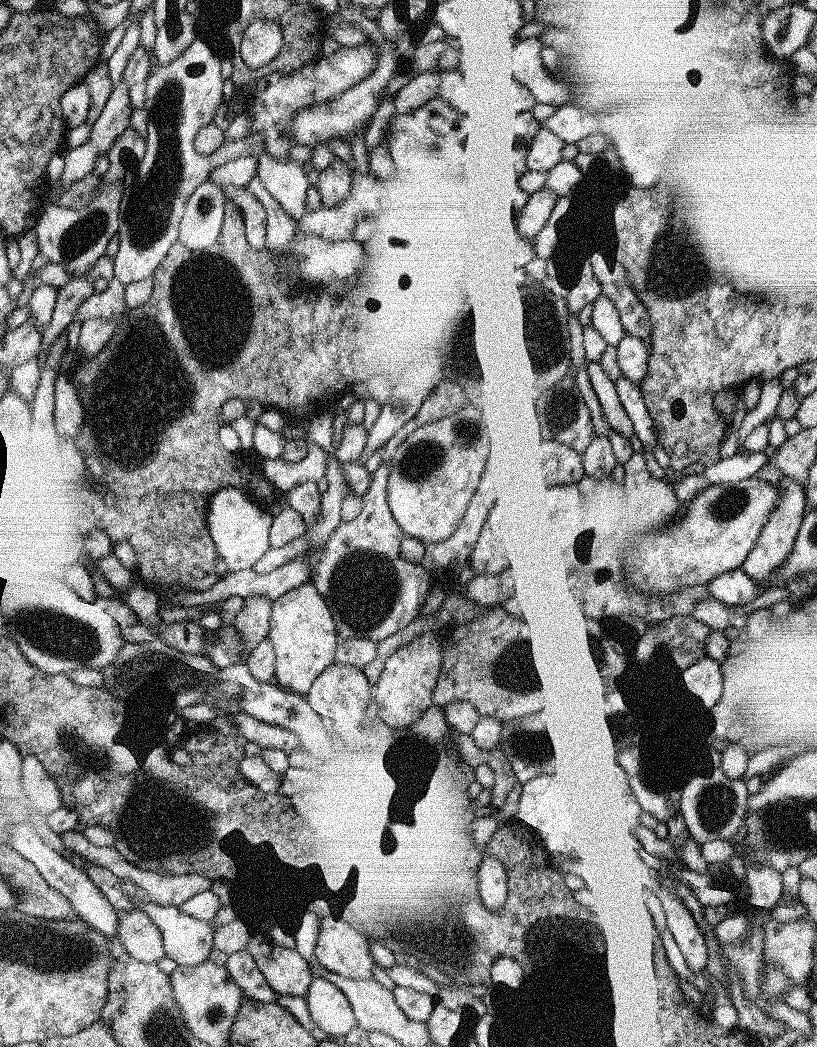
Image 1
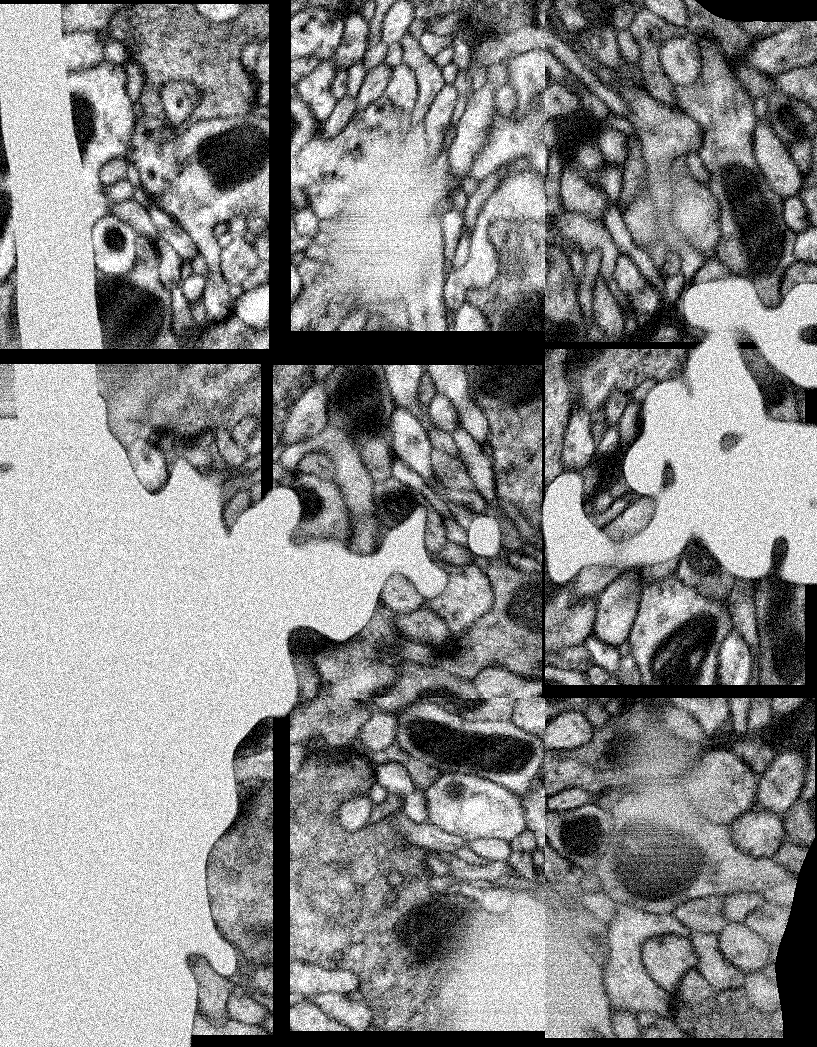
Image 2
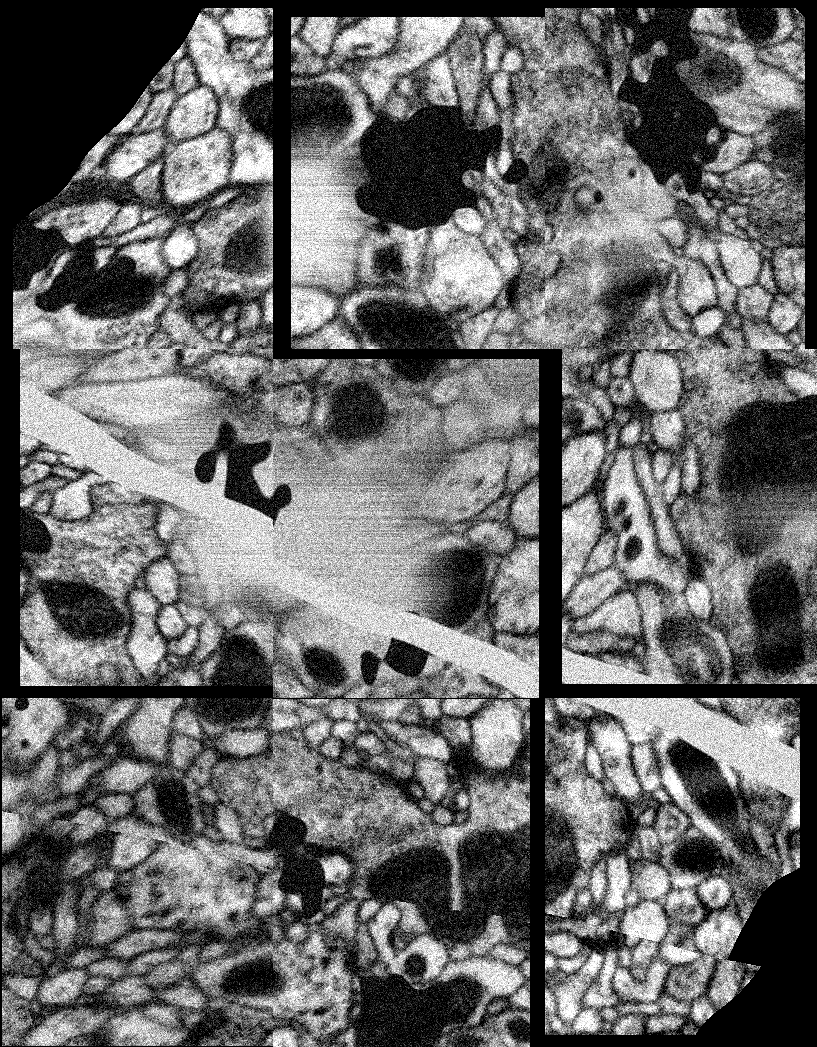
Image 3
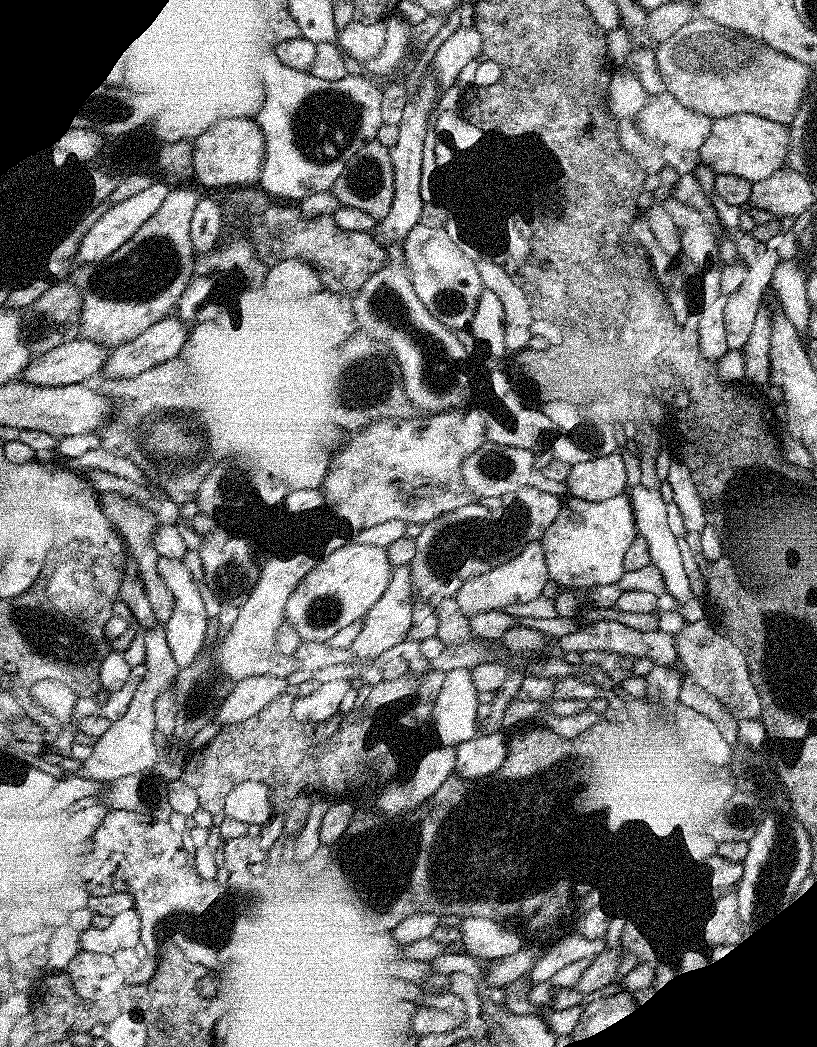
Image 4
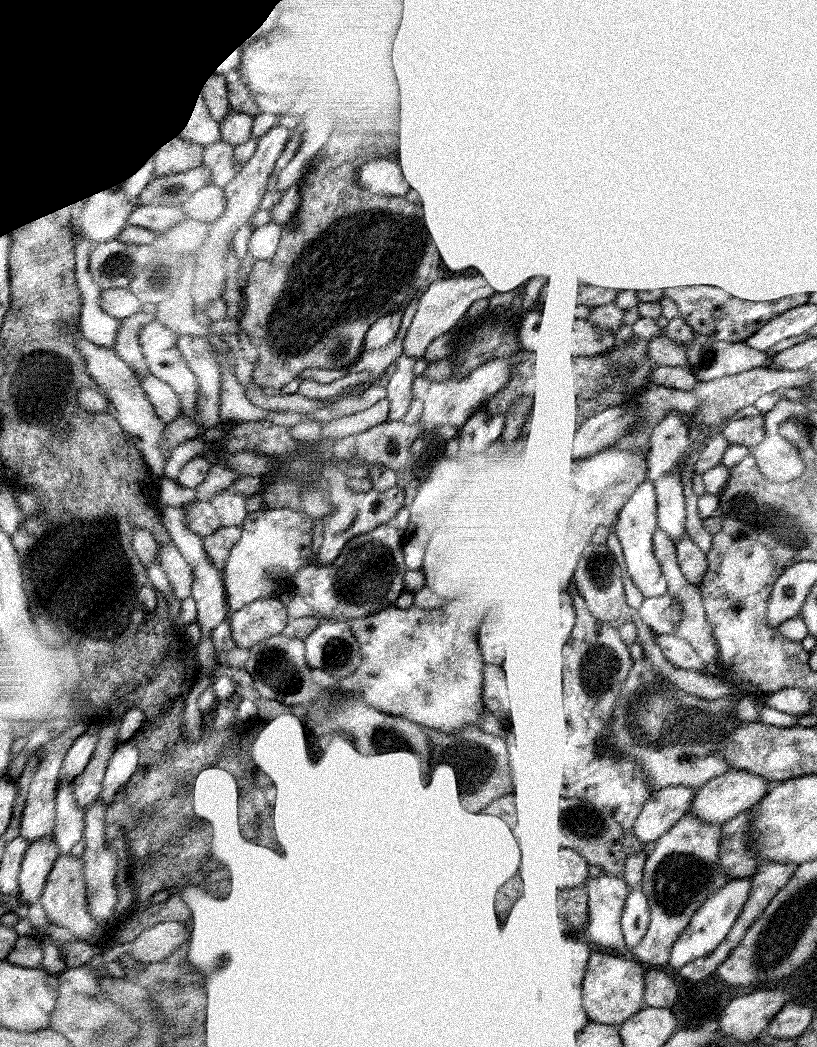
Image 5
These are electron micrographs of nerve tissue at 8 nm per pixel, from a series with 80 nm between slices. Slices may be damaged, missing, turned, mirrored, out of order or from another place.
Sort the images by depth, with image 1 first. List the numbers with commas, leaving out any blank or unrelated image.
1, 3, 2, 4, 5

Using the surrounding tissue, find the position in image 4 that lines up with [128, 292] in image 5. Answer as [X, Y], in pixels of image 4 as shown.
[736, 786]

